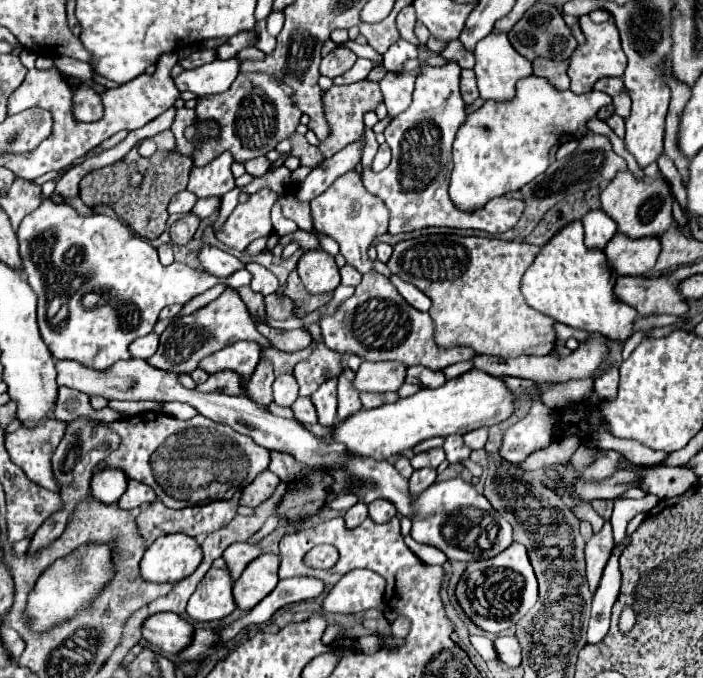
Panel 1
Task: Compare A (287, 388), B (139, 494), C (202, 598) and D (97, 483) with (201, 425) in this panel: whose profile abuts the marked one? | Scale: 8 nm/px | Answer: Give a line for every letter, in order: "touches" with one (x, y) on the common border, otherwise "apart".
A: apart
B: touches (146, 485)
C: apart
D: touches (115, 468)

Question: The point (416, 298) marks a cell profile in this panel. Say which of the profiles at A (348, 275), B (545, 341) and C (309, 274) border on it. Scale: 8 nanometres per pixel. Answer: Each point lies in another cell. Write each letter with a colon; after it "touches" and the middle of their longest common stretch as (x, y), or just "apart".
A: apart
B: touches (416, 287)
C: apart

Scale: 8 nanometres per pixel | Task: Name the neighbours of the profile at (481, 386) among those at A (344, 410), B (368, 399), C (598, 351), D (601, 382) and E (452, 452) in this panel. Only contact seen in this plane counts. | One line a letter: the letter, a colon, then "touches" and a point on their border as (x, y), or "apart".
A: touches (350, 415)
B: touches (375, 407)
C: touches (486, 372)
D: apart
E: touches (453, 433)

